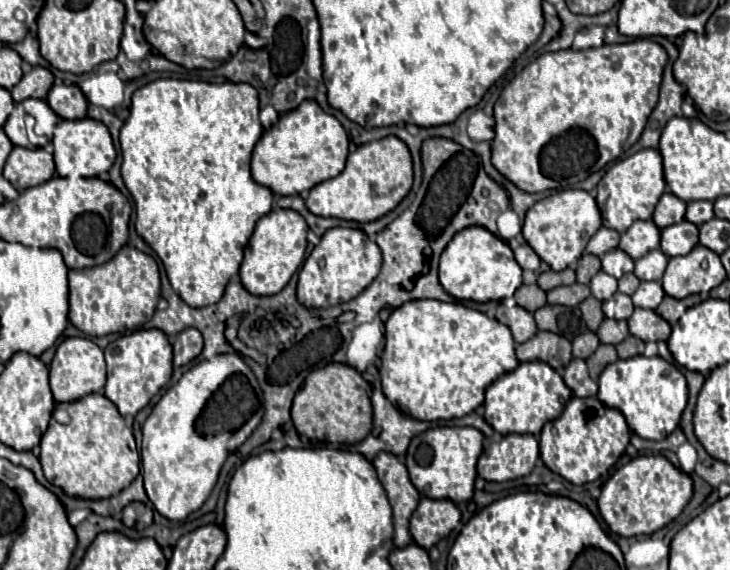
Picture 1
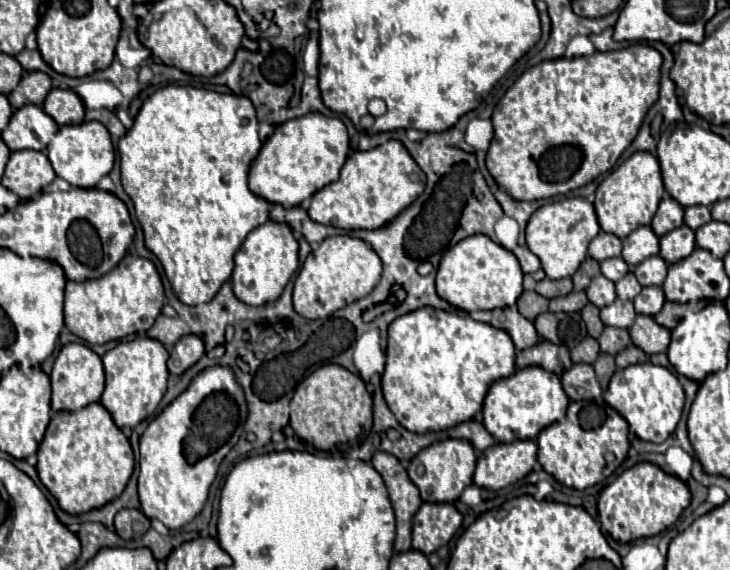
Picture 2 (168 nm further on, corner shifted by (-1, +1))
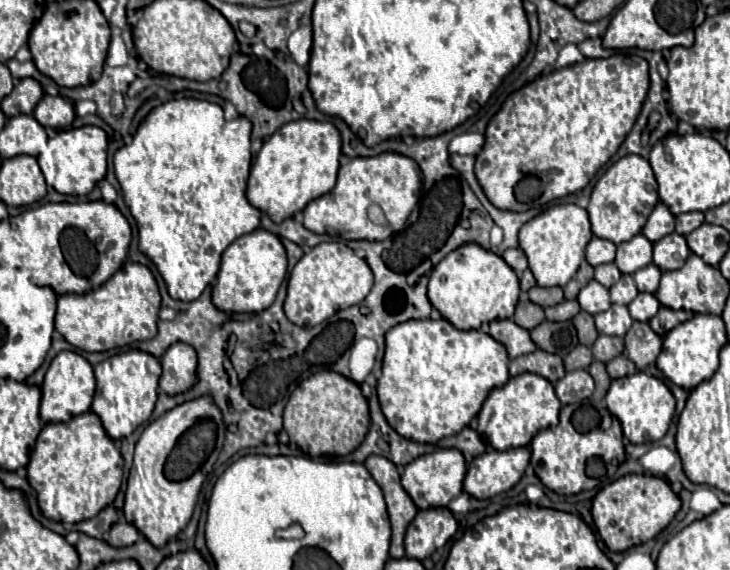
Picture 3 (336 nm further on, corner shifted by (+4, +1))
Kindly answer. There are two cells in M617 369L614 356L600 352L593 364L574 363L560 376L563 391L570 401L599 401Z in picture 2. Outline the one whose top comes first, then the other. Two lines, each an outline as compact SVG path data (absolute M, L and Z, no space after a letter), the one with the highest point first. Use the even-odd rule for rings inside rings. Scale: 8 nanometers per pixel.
M600 352L592 365L602 391L606 390L612 374L618 369L614 356L605 352Z
M573 364L560 376L563 391L570 401L599 401L603 398L603 391L595 375L592 364Z

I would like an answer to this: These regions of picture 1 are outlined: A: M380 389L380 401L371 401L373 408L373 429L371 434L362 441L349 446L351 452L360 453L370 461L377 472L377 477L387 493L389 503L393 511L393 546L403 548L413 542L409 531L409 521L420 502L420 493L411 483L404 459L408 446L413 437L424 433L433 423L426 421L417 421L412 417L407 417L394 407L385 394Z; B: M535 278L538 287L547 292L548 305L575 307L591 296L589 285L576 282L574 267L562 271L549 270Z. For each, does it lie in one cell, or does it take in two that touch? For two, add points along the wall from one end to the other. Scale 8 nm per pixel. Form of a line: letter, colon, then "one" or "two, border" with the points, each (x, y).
A: two, border (401, 459), (392, 452), (382, 450), (371, 462)
B: two, border (575, 282), (555, 286), (547, 292)

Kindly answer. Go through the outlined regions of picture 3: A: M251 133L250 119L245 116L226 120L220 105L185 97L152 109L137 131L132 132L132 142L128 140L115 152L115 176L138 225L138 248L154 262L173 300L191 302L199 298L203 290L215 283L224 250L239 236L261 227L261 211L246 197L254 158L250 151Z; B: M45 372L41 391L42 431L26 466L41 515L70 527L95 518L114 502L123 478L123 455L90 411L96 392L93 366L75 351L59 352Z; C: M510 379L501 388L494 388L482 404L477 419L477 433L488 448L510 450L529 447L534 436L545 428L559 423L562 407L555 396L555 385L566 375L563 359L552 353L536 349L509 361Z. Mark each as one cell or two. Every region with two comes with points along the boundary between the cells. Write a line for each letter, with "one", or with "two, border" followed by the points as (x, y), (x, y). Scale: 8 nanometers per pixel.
A: one
B: two, border (89, 411), (76, 415), (67, 421), (43, 423)
C: two, border (511, 377), (526, 371), (537, 373), (545, 377), (553, 386)

